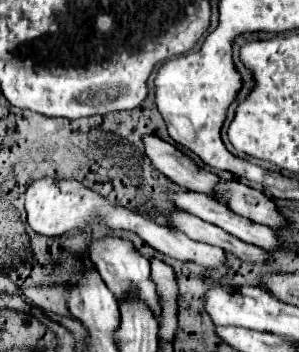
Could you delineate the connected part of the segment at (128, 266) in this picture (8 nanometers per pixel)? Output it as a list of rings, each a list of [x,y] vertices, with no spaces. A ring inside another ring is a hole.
[[[116,236],[90,240],[88,242],[88,254],[90,254],[90,260],[94,262],[94,266],[98,268],[102,280],[106,282],[106,286],[114,292],[114,296],[118,300],[122,300],[122,296],[126,296],[130,290],[136,290],[140,294],[140,298],[150,306],[150,310],[154,312],[154,316],[160,322],[158,296],[156,296],[156,290],[154,290],[154,282],[150,280],[150,262],[134,248],[134,244],[130,240],[116,238]]]

